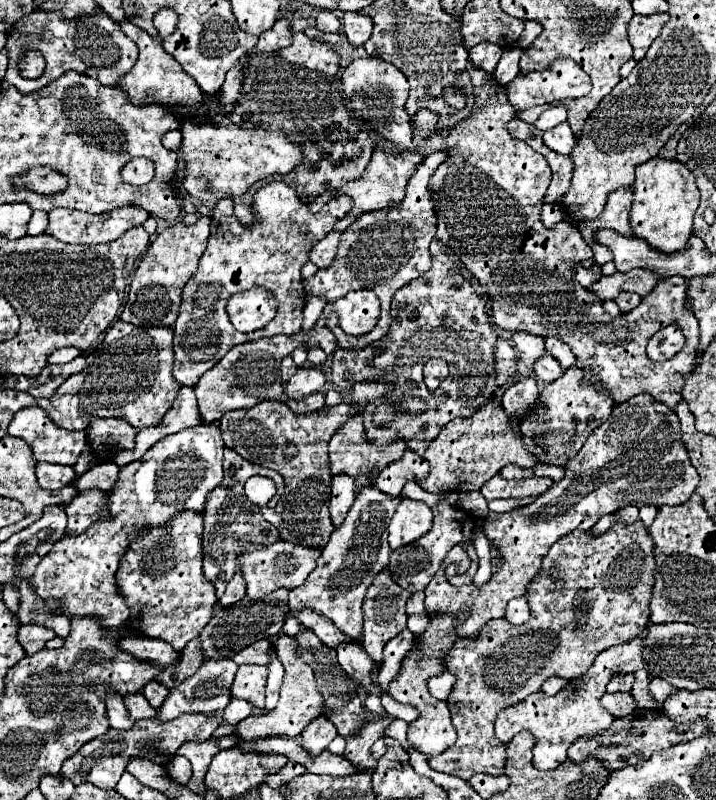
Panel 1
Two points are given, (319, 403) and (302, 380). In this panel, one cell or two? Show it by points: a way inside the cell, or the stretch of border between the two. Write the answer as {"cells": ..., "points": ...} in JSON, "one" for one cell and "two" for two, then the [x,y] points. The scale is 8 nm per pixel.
{"cells":"two","points":[[285,399],[301,400],[305,397],[308,397],[309,395],[312,395],[313,393],[317,393],[320,391]]}

